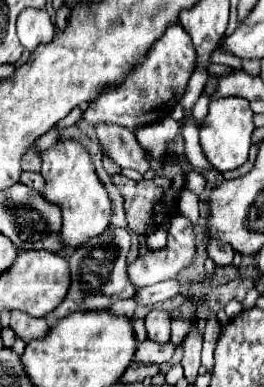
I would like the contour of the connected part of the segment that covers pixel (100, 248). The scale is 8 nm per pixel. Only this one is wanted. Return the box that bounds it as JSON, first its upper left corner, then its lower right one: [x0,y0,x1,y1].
[55,226,135,318]

